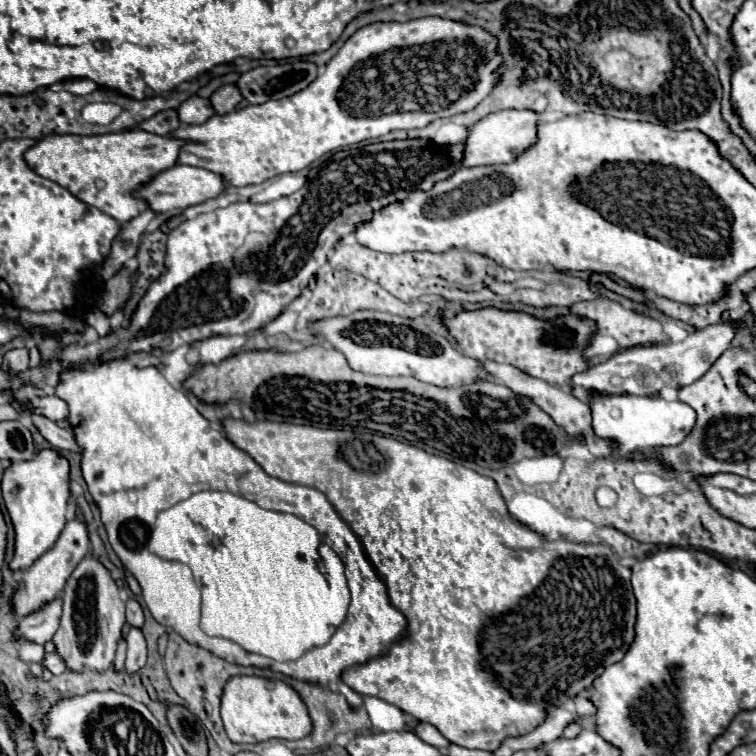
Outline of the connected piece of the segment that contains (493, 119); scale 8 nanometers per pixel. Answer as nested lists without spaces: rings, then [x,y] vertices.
[[[501,110],[495,114],[485,116],[483,120],[479,120],[471,130],[469,130],[469,138],[465,142],[465,158],[463,158],[463,166],[481,166],[481,164],[509,164],[513,160],[517,160],[517,156],[521,156],[521,152],[525,152],[525,148],[531,148],[537,142],[537,112],[533,110]]]

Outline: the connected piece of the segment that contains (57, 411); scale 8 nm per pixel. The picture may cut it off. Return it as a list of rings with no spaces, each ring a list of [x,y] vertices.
[[[49,394],[49,396],[41,396],[33,402],[33,408],[35,413],[39,416],[45,416],[45,418],[67,418],[69,416],[69,406],[65,404],[65,400],[61,400],[59,396],[55,394]]]

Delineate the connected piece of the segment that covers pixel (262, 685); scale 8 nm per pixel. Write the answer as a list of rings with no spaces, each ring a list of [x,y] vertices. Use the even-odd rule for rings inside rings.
[[[235,676],[225,684],[221,698],[221,718],[229,740],[237,744],[255,744],[271,738],[299,740],[311,732],[311,720],[303,700],[281,680],[261,676]]]

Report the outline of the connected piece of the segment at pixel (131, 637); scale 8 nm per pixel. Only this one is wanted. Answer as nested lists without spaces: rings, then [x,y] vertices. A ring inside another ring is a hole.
[[[131,628],[127,634],[127,660],[125,660],[125,670],[127,672],[137,672],[139,668],[145,666],[147,660],[147,646],[143,632],[139,628]]]

